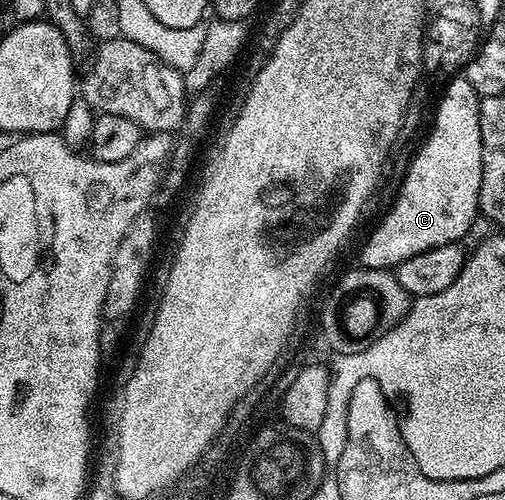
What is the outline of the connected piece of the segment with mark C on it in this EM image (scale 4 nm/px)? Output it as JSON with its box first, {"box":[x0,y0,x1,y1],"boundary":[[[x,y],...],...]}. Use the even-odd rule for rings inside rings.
{"box":[359,78,482,270],"boundary":[[[452,78],[447,83],[428,141],[417,150],[416,157],[414,152],[395,199],[383,213],[384,221],[369,234],[360,252],[359,263],[365,268],[392,270],[406,262],[406,258],[414,258],[414,254],[463,241],[472,223],[478,220],[482,186],[482,96],[465,78]]]}

